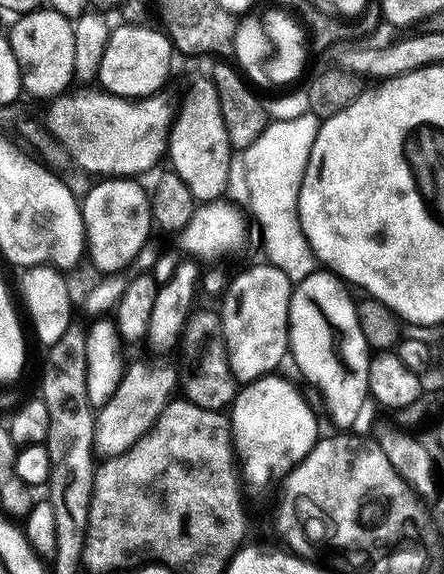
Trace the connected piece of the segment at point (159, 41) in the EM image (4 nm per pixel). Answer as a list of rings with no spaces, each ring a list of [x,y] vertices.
[[[130,20],[127,21],[127,26],[117,26],[115,25],[113,29],[110,31],[110,39],[108,40],[108,48],[104,48],[104,56],[100,56],[100,64],[98,65],[98,77],[96,79],[97,85],[101,87],[101,89],[105,90],[107,94],[115,94],[118,98],[133,98],[135,100],[140,98],[149,98],[151,96],[157,95],[159,93],[158,90],[162,85],[166,82],[166,77],[170,74],[170,61],[176,57],[176,51],[172,45],[172,38],[169,33],[161,34],[158,30],[153,30],[150,26],[142,26],[146,24],[139,24],[137,21]]]

